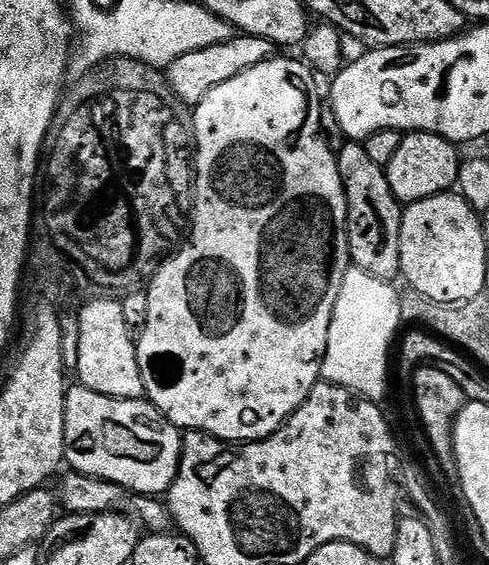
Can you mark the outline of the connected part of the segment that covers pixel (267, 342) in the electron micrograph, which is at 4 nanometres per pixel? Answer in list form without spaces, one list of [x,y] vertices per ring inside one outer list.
[[[276,55],[265,63],[257,63],[257,67],[249,67],[245,71],[241,71],[241,75],[233,75],[230,84],[221,83],[221,87],[213,87],[213,91],[209,91],[209,95],[205,95],[205,99],[201,99],[201,103],[194,106],[193,135],[197,139],[197,142],[203,146],[202,161],[200,161],[199,165],[200,201],[195,241],[182,255],[170,256],[159,266],[154,276],[151,277],[149,281],[151,289],[148,288],[146,290],[146,295],[149,299],[149,319],[145,323],[145,331],[138,334],[135,347],[137,351],[137,363],[141,367],[141,379],[143,380],[143,392],[146,400],[150,401],[155,408],[160,409],[181,431],[208,433],[211,437],[216,437],[218,441],[226,441],[228,443],[263,441],[266,437],[272,437],[306,403],[313,391],[313,387],[318,385],[321,380],[323,356],[329,343],[329,323],[333,323],[333,307],[337,307],[337,295],[341,295],[341,279],[345,279],[345,271],[352,268],[353,262],[351,260],[351,252],[349,251],[349,243],[347,242],[347,196],[343,190],[343,180],[339,174],[339,162],[336,154],[327,146],[327,142],[319,127],[324,102],[322,100],[319,101],[319,89],[315,86],[315,80],[317,80],[317,77],[310,65],[299,59],[294,61],[291,57]]]

